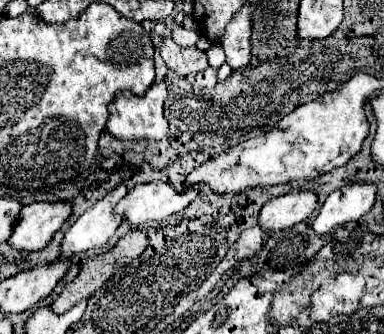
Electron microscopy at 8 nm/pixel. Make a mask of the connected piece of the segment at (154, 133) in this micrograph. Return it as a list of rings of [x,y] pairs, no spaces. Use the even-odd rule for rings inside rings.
[[[155,82],[143,98],[131,92],[119,92],[109,104],[107,130],[119,140],[161,140],[167,134],[167,118],[163,116],[163,102],[167,98],[167,84]]]

